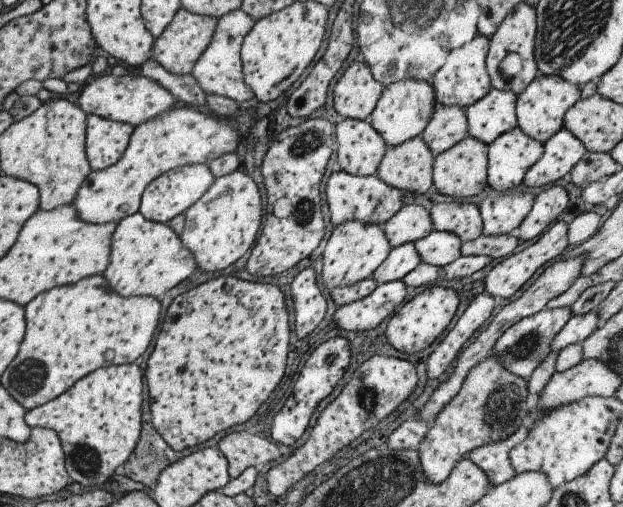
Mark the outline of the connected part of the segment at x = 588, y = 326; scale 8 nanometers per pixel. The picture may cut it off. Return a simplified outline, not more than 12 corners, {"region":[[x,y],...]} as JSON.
{"region":[[597,311],[573,315],[552,350],[582,343],[599,328]]}

